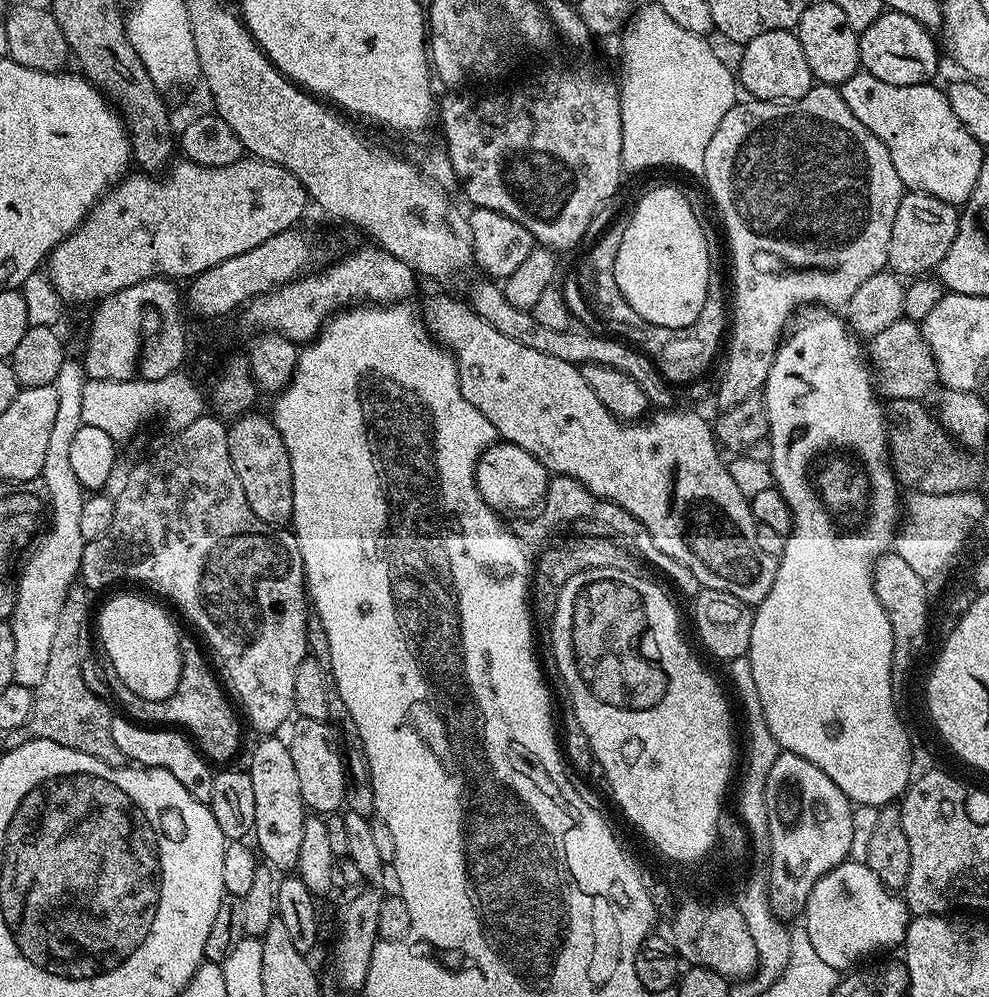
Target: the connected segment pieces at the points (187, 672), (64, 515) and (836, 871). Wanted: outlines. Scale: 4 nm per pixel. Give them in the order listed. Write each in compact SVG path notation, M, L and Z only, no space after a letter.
M188 634L181 635L182 674L178 682L178 690L174 690L174 694L169 700L151 700L148 708L140 708L138 694L134 694L123 686L117 687L116 696L120 699L121 706L125 708L121 709L133 721L140 722L144 716L152 716L152 726L176 726L179 720L190 720L190 718L194 722L194 718L198 714L198 704L202 704L202 728L206 728L206 730L202 730L204 742L206 742L206 751L203 752L203 755L208 757L208 755L214 754L214 762L224 762L224 760L235 757L241 751L242 746L234 746L234 744L242 744L241 725L238 720L230 720L230 718L238 718L238 714L228 714L224 710L222 702L227 702L229 697L226 695L209 657L206 656L200 660L200 657L206 652L199 643L197 644L188 637Z
M66 358L62 362L62 370L58 370L55 382L58 390L58 414L54 418L53 428L50 429L46 459L42 461L39 475L39 479L44 480L43 491L50 505L50 523L39 537L32 557L25 562L24 569L20 572L20 584L18 580L15 585L16 605L10 617L14 630L14 681L31 690L40 685L46 674L46 661L50 659L54 626L58 626L58 614L62 614L66 594L77 583L82 550L86 543L82 538L82 530L78 527L86 490L78 482L70 463L70 445L74 434L84 425L82 386L85 379L84 366L79 359Z
M851 858L818 878L802 913L803 931L808 933L810 946L814 946L818 958L822 958L826 966L848 970L855 965L852 964L855 960L879 948L888 948L891 944L903 945L910 913L907 904L892 904L892 896L893 893L884 887L867 863Z

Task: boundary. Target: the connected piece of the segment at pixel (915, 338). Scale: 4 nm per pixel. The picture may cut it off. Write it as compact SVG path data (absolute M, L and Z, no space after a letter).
M901 318L891 326L886 326L882 334L874 334L867 341L866 356L874 373L874 383L881 397L889 396L892 400L907 402L910 400L929 399L935 388L938 388L938 375L934 354L926 346L920 325L915 320Z

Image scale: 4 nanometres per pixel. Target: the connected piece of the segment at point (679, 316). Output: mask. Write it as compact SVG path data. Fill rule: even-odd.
M652 188L633 206L632 217L628 216L626 221L625 233L622 235L622 240L618 242L618 252L614 258L614 282L618 282L618 290L624 301L630 306L634 306L634 310L641 320L650 322L654 326L682 329L691 324L696 324L699 321L699 316L705 315L708 304L708 286L713 283L714 276L712 276L712 256L708 253L708 236L704 233L704 228L700 225L700 220L696 217L691 202L676 188Z

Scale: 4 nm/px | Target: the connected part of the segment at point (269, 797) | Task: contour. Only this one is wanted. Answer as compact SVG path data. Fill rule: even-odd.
M273 734L257 739L252 748L252 761L246 764L246 770L250 774L250 782L254 782L255 847L277 873L288 874L298 862L306 809L302 802L302 789L298 786L298 773L294 771L294 758L290 758L287 743L279 738Z

